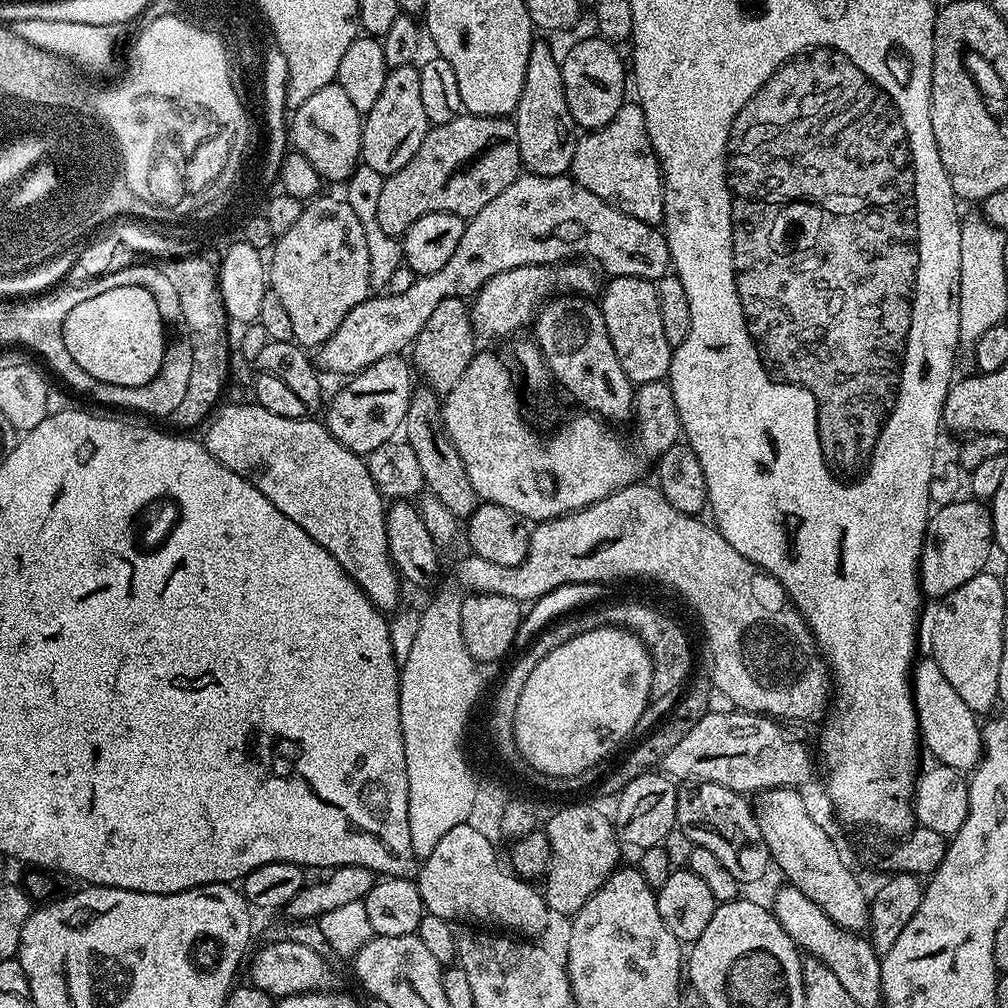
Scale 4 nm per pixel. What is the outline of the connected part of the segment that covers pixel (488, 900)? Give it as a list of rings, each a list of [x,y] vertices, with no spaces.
[[[470,822],[454,826],[423,859],[416,881],[425,911],[454,924],[478,922],[477,925],[500,926],[502,930],[514,928],[521,935],[536,938],[552,918],[543,893],[529,881],[506,870],[505,873],[489,838],[473,826]]]

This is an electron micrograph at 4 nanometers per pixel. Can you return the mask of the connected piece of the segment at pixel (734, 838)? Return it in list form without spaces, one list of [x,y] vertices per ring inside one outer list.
[[[684,782],[676,789],[676,827],[680,828],[692,845],[710,850],[718,862],[734,874],[742,886],[756,884],[770,869],[770,857],[766,842],[762,842],[762,830],[758,830],[756,814],[741,793],[726,786],[710,782]]]

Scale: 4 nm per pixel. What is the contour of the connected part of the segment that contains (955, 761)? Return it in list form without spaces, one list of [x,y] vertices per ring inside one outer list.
[[[931,658],[917,659],[911,674],[912,701],[916,704],[916,723],[920,725],[923,747],[935,763],[955,768],[961,774],[971,773],[984,754],[982,724],[977,713],[962,702],[958,690],[946,682],[946,674],[938,670],[938,662]]]

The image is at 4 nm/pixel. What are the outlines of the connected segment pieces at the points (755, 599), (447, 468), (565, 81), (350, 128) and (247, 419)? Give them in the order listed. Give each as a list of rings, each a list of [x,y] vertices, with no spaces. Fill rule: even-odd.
[[[637,482],[626,486],[577,512],[571,512],[553,520],[539,521],[531,529],[529,552],[520,565],[500,566],[496,562],[488,562],[486,559],[473,554],[466,555],[465,560],[460,560],[456,564],[455,583],[468,594],[501,596],[521,602],[540,602],[543,596],[548,596],[555,588],[564,588],[567,584],[592,584],[595,580],[616,580],[619,576],[649,576],[652,580],[661,580],[662,583],[676,588],[677,594],[696,610],[696,616],[700,619],[700,628],[704,631],[704,648],[708,651],[708,676],[712,679],[710,682],[712,688],[722,690],[722,694],[728,695],[733,706],[745,712],[763,714],[780,722],[816,719],[819,721],[825,715],[824,703],[827,700],[829,703],[830,700],[830,669],[816,643],[816,639],[812,637],[812,631],[808,629],[807,620],[786,594],[784,587],[769,572],[760,571],[754,562],[750,562],[750,558],[742,558],[742,554],[738,554],[738,550],[734,550],[734,546],[730,546],[730,542],[726,542],[726,538],[722,538],[719,530],[707,519],[704,521],[704,518],[700,516],[687,516],[682,514],[682,510],[674,510],[674,506],[670,506],[670,502],[666,502],[666,498],[660,492],[659,487],[653,486],[651,483],[649,483],[650,485],[644,483]]]
[[[417,387],[410,398],[410,406],[406,410],[402,432],[408,444],[414,448],[427,491],[435,496],[438,502],[446,506],[450,514],[457,518],[467,518],[474,514],[478,505],[478,497],[474,490],[474,482],[470,482],[470,474],[466,474],[466,466],[458,450],[454,450],[454,442],[450,442],[444,423],[440,420],[441,403],[441,397],[431,388]]]
[[[592,34],[589,40],[580,40],[560,60],[562,86],[566,90],[566,106],[570,106],[570,114],[574,118],[577,129],[595,130],[606,126],[618,114],[618,110],[626,103],[624,96],[624,72],[626,76],[626,60],[619,56],[617,45]]]
[[[337,82],[327,84],[296,108],[290,118],[289,137],[323,181],[346,182],[358,167],[363,117]]]
[[[225,403],[215,409],[214,415],[207,421],[203,429],[202,443],[204,448],[222,466],[234,470],[246,482],[250,482],[286,518],[298,522],[322,550],[329,552],[342,566],[344,573],[363,588],[375,608],[385,614],[392,614],[401,607],[400,584],[402,577],[392,563],[392,555],[388,549],[388,513],[386,500],[381,496],[378,486],[370,478],[366,459],[361,453],[352,452],[338,438],[330,435],[323,423],[316,418],[295,420],[282,418],[282,414],[274,414],[261,404],[232,405]]]

